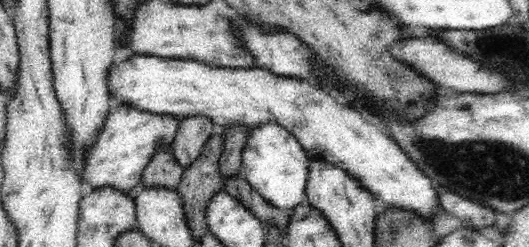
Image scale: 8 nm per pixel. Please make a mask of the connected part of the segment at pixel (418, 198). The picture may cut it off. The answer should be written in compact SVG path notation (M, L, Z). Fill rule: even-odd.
M133 55L127 60L108 68L106 80L108 93L123 97L132 109L149 114L171 114L179 119L196 114L209 115L221 129L225 124L242 124L249 132L257 124L273 120L291 132L303 149L322 154L335 165L346 169L367 191L376 195L387 206L409 208L431 219L439 211L436 201L435 181L424 175L411 161L389 133L361 113L351 109L342 100L319 86L299 78L283 78L259 67L211 67L210 64L193 59L160 58L159 56Z

